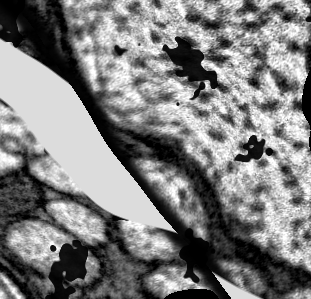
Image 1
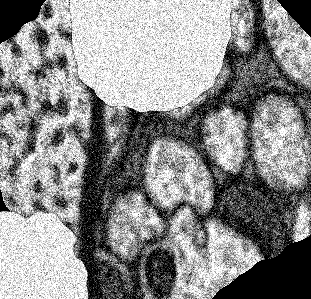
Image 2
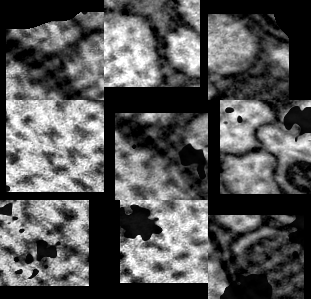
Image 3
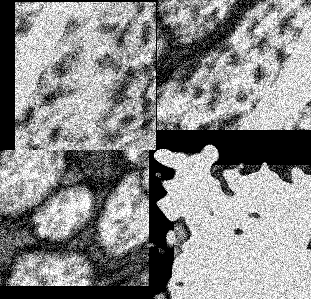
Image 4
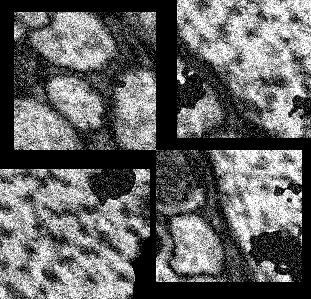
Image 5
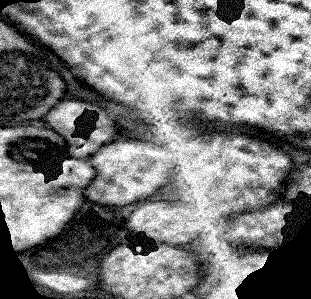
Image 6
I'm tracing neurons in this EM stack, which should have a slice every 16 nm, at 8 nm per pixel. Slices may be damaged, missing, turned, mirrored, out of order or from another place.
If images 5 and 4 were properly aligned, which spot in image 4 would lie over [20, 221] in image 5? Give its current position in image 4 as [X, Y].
[133, 53]

